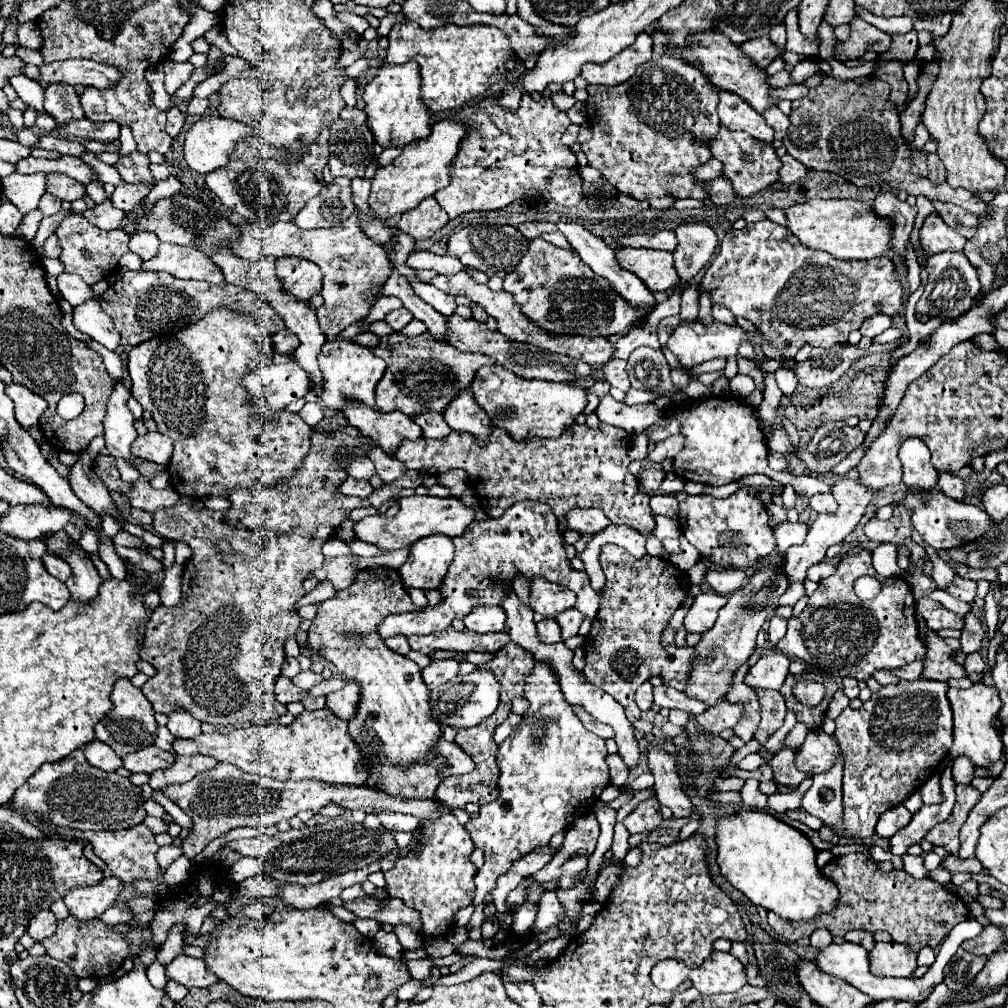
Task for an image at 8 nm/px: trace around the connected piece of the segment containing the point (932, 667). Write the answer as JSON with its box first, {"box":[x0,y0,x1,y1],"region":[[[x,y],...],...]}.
{"box":[918,618,966,680],"region":[[[918,618],[918,630],[922,634],[922,638],[928,644],[928,652],[924,662],[924,672],[920,678],[926,680],[950,680],[950,678],[964,678],[966,672],[960,664],[956,664],[954,660],[950,660],[948,656],[948,647],[950,643],[960,643],[959,639],[941,638],[926,626],[926,622],[922,618]]]}

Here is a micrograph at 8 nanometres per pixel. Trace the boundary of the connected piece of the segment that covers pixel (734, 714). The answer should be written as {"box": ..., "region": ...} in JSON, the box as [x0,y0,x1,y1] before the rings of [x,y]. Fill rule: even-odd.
{"box":[696,702,742,736],"region":[[[718,702],[704,714],[696,716],[696,732],[702,736],[716,736],[724,728],[734,728],[736,722],[740,720],[740,714],[742,714],[740,704]]]}

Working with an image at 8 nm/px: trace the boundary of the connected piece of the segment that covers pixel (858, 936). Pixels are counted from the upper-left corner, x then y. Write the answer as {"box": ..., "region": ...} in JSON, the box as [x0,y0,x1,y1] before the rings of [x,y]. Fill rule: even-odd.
{"box":[844,930,874,950],"region":[[[852,930],[852,932],[846,932],[844,940],[854,942],[854,944],[860,944],[860,946],[866,948],[866,950],[872,950],[872,946],[874,946],[872,932],[858,932],[858,930]]]}

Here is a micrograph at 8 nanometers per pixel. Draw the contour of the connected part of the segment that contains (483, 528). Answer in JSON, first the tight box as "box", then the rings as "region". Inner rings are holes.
{"box":[378,502,600,640],"region":[[[518,502],[516,506],[508,508],[502,518],[490,518],[486,522],[470,522],[462,536],[454,538],[456,554],[444,578],[444,586],[440,592],[444,602],[440,606],[428,606],[416,614],[394,614],[380,622],[378,636],[388,640],[392,636],[412,636],[412,634],[432,634],[436,630],[444,630],[450,626],[454,618],[464,618],[472,606],[498,606],[500,598],[504,596],[504,586],[492,586],[486,576],[496,576],[500,584],[512,582],[516,574],[532,578],[546,578],[548,582],[562,584],[576,594],[576,608],[590,620],[598,614],[600,598],[592,590],[588,574],[576,572],[570,568],[570,560],[564,552],[562,534],[556,530],[556,516],[552,514],[550,506],[544,502]]]}

